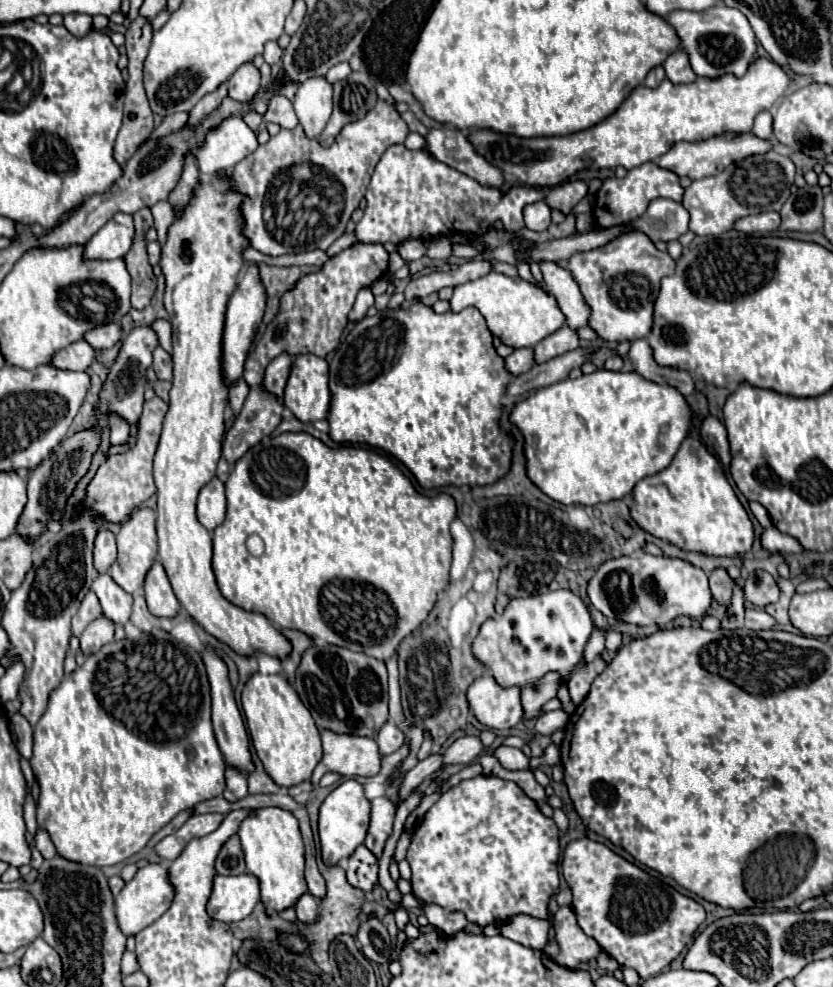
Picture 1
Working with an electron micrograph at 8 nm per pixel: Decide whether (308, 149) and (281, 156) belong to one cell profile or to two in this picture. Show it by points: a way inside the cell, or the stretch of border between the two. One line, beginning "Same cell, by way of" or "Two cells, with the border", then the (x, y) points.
Same cell, by way of (292, 149)

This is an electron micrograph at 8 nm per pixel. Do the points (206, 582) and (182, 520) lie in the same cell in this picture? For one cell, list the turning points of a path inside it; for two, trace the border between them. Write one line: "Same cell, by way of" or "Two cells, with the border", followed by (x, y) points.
Same cell, by way of (203, 569)

